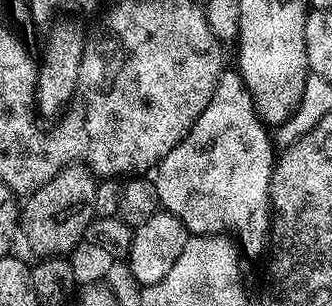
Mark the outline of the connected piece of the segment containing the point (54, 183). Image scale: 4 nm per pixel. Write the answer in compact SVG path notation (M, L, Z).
M74 163L60 169L43 187L24 198L19 209L19 233L38 258L65 257L82 244L87 227L97 216L95 191L99 184L92 169L84 163Z

